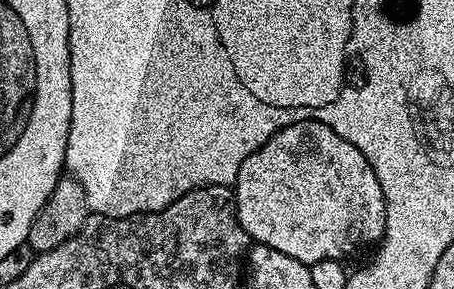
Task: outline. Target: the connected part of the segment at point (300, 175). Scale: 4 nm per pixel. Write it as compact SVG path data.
M290 135L270 137L268 143L264 143L256 151L252 151L249 161L240 163L238 177L234 180L232 186L238 218L251 242L255 245L272 247L272 251L280 251L282 254L290 256L291 259L300 259L300 263L308 266L321 260L336 260L342 263L346 261L345 257L350 257L353 253L368 248L369 245L371 247L377 246L386 230L384 191L380 191L380 179L376 179L376 173L372 171L372 167L368 167L368 159L364 159L364 155L360 155L359 149L352 147L352 143L348 143L348 139L340 139L333 135L322 135L326 137L318 137L315 141L309 141L306 137L286 136Z

